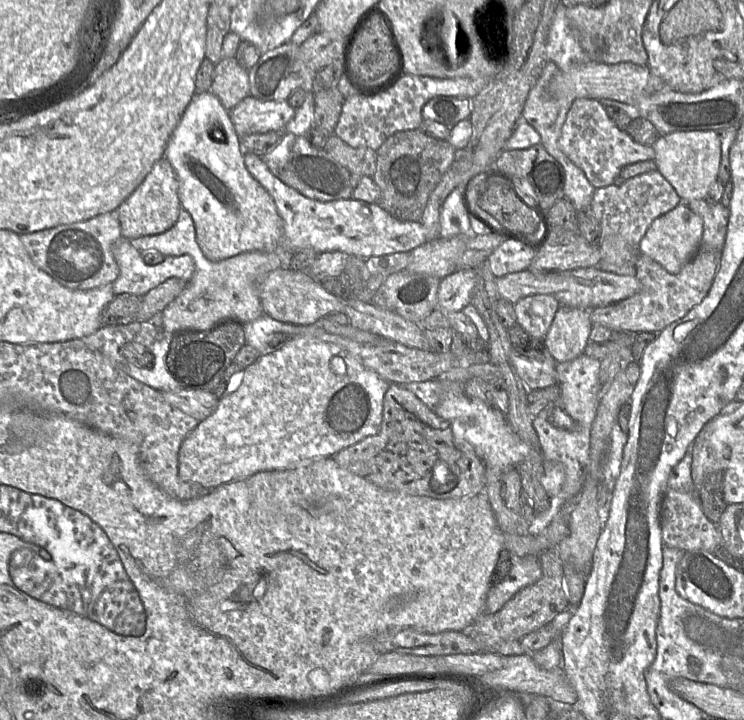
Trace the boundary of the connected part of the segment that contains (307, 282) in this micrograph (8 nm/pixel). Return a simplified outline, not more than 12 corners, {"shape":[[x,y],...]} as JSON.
{"shape":[[278,268],[260,284],[264,314],[311,325],[347,300],[306,271]]}

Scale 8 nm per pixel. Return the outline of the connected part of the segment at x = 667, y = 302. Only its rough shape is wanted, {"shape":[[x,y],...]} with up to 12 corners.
{"shape":[[721,252],[672,274],[639,253],[640,290],[590,310],[612,333],[659,333],[703,301]]}

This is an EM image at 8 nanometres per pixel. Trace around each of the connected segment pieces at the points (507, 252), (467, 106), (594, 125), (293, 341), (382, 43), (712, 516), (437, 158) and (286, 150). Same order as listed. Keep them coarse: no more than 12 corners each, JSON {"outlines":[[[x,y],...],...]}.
{"outlines":[[[513,239],[488,257],[496,277],[529,269],[537,249]],[[438,96],[423,120],[453,128],[470,117],[472,98]],[[596,99],[570,107],[562,151],[595,189],[654,160]],[[292,336],[181,444],[210,491],[376,435],[387,380]],[[385,14],[356,35],[347,75],[370,91],[397,70]],[[710,423],[693,442],[691,476],[709,521],[728,505],[724,470],[710,444]],[[398,132],[377,150],[376,204],[421,222],[455,160],[447,140]],[[306,136],[261,158],[307,198],[352,199],[352,174]]]}

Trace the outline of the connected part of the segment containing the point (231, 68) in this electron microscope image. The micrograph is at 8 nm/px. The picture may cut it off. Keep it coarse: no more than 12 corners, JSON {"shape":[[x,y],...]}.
{"shape":[[235,57],[214,67],[210,91],[230,110],[250,96],[248,70]]}

